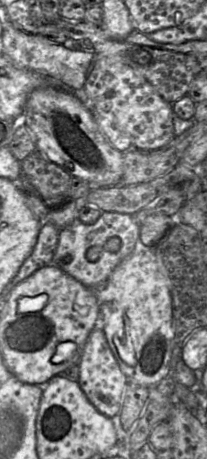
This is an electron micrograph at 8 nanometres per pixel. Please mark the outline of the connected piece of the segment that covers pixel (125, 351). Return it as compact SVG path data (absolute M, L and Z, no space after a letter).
M139 241L131 255L122 260L96 293L99 303L99 327L128 381L144 387L158 384L168 373L168 362L174 339L170 280L162 261L152 248Z

